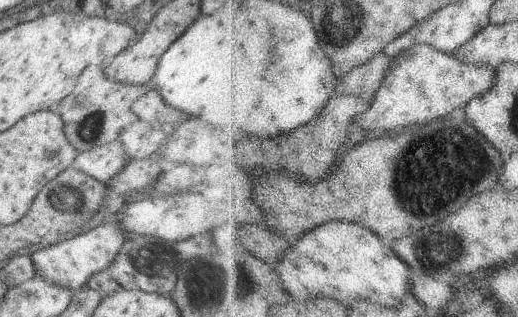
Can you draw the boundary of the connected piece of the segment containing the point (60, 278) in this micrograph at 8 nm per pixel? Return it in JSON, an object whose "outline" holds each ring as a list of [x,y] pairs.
{"outline":[[[109,218],[104,224],[88,232],[82,232],[73,238],[66,238],[59,243],[52,242],[46,247],[35,248],[29,253],[29,257],[36,276],[74,292],[86,285],[93,274],[108,271],[111,262],[123,247],[128,236],[130,235],[119,227],[119,222]]]}

